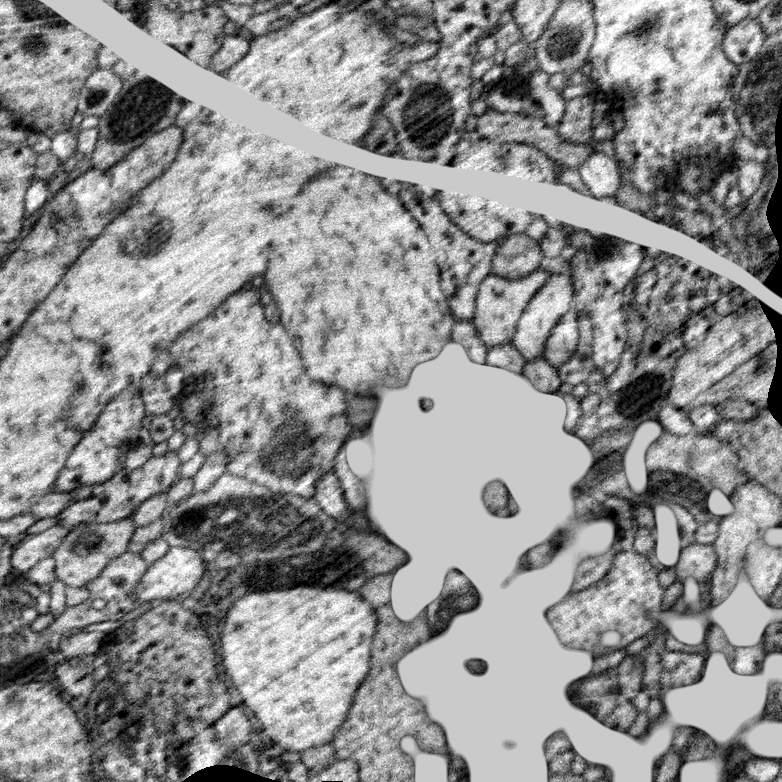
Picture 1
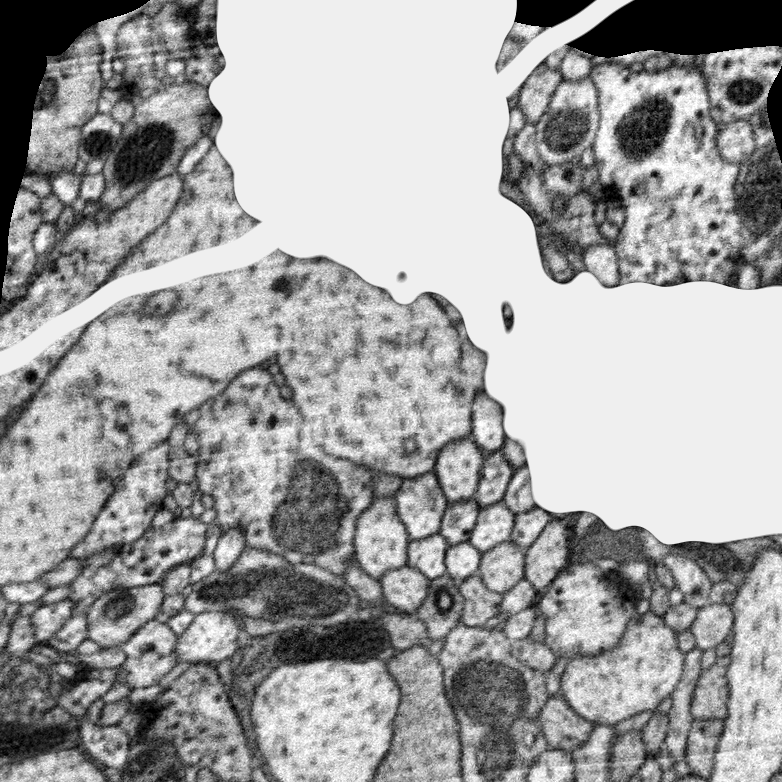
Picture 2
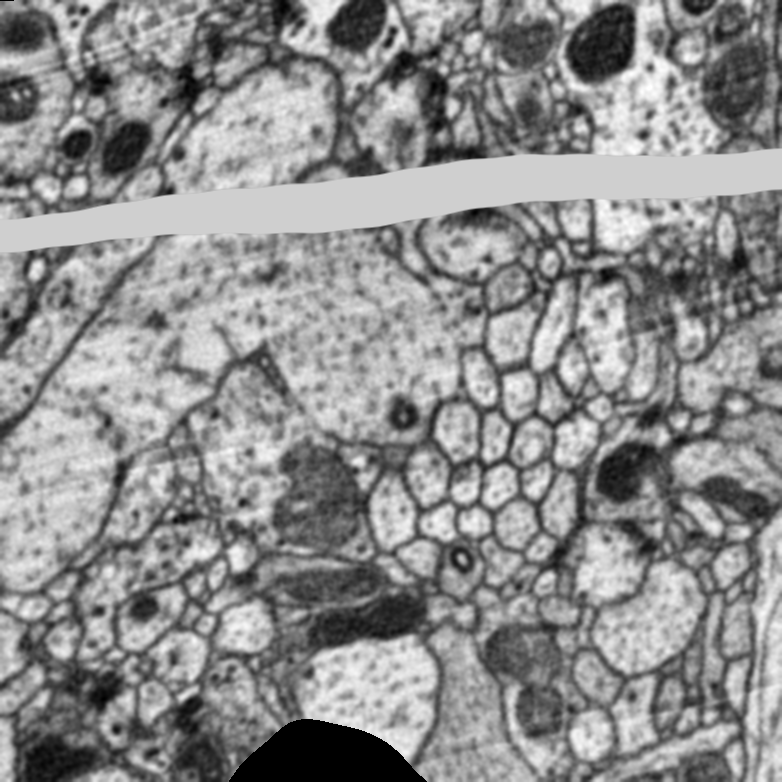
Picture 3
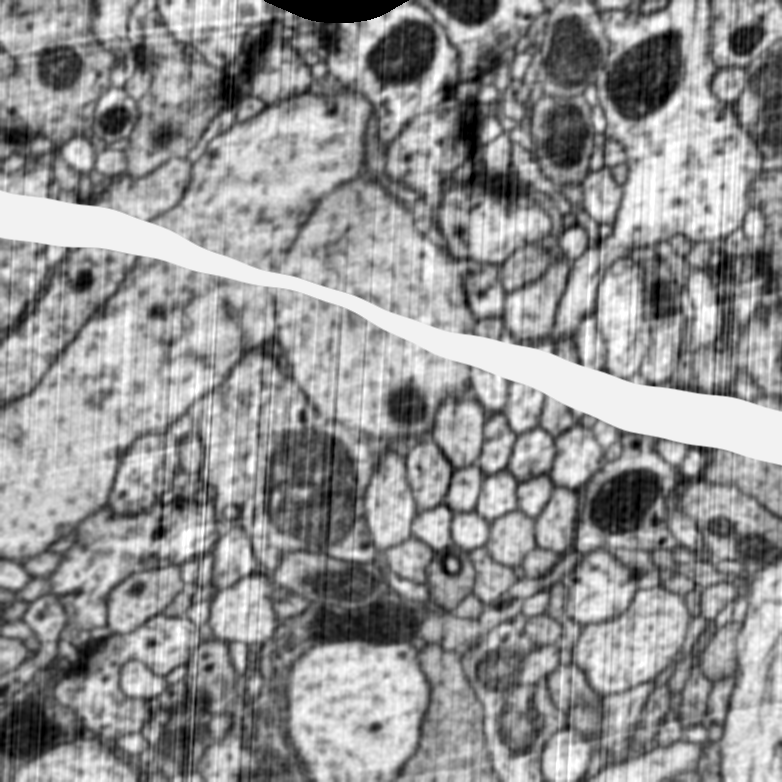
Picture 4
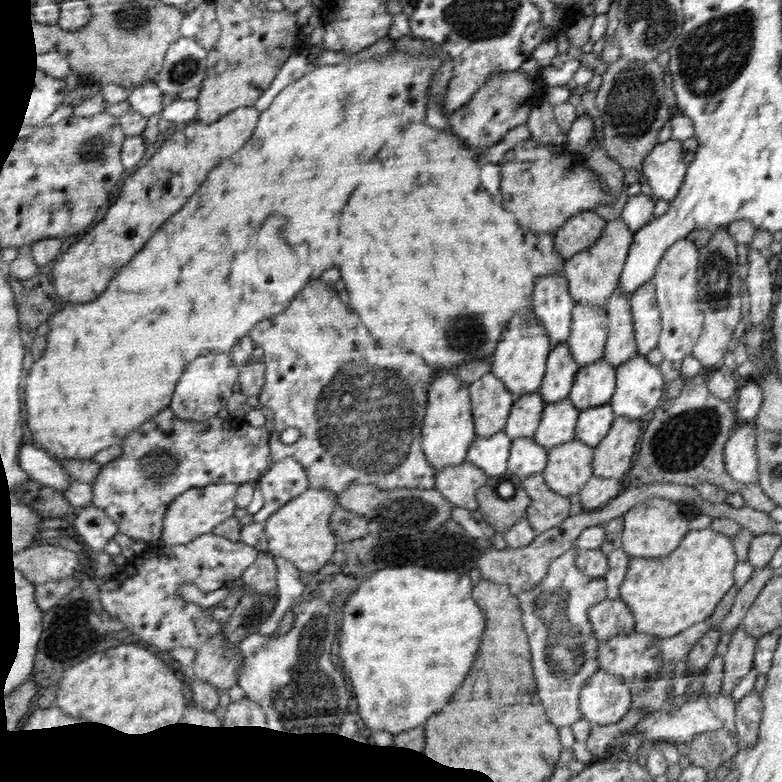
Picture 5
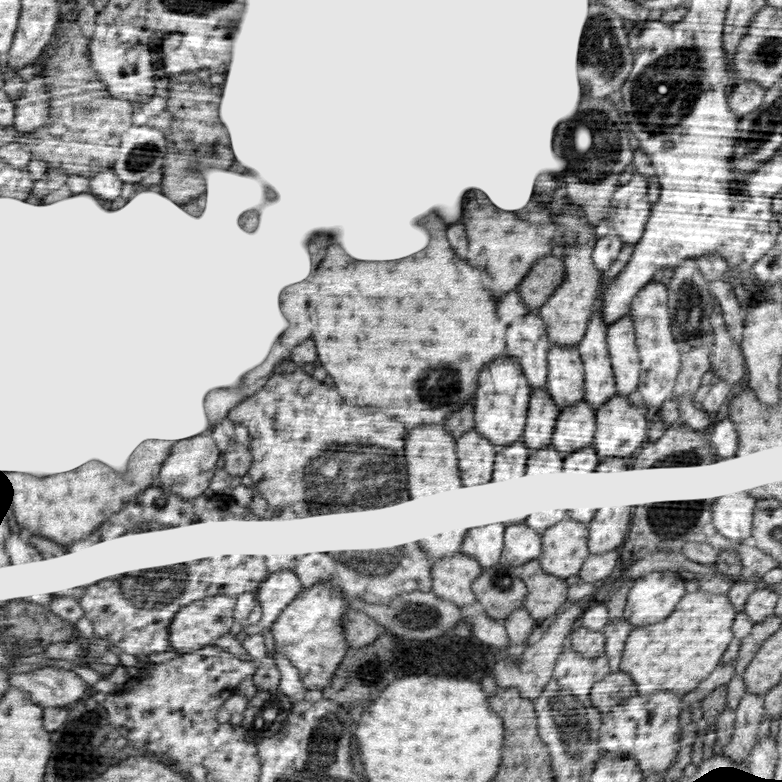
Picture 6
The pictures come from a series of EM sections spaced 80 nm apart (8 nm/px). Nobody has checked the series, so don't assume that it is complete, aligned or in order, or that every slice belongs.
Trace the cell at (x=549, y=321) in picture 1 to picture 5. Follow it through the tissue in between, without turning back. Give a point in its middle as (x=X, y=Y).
(x=755, y=163)

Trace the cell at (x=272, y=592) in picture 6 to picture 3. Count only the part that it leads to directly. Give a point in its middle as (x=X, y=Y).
(x=242, y=555)

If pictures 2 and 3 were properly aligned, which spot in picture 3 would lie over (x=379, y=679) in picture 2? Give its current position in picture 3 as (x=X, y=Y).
(x=411, y=653)

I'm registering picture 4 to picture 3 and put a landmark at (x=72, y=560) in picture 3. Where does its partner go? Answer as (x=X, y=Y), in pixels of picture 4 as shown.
(x=66, y=540)

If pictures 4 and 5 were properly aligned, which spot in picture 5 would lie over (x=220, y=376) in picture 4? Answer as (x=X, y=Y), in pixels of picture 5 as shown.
(x=285, y=302)

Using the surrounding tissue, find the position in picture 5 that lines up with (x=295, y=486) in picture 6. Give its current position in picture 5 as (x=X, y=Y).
(x=308, y=412)

